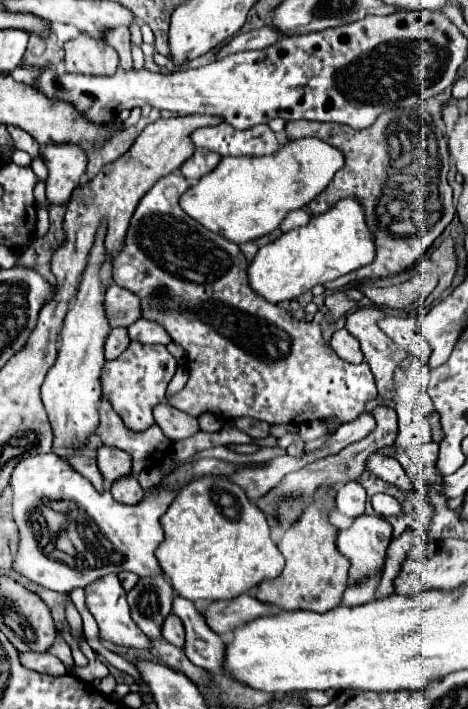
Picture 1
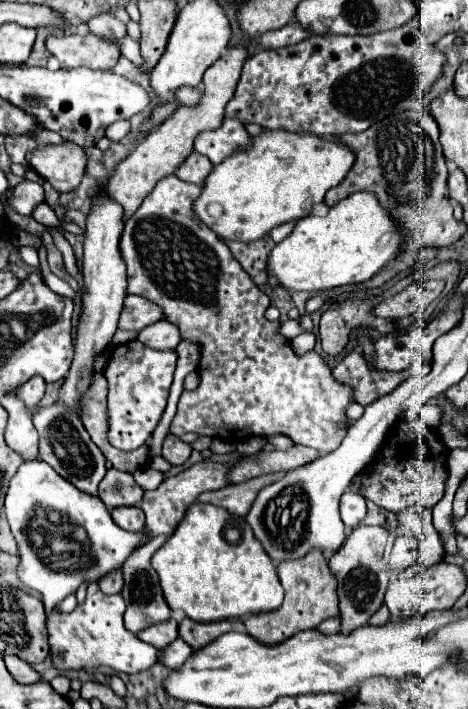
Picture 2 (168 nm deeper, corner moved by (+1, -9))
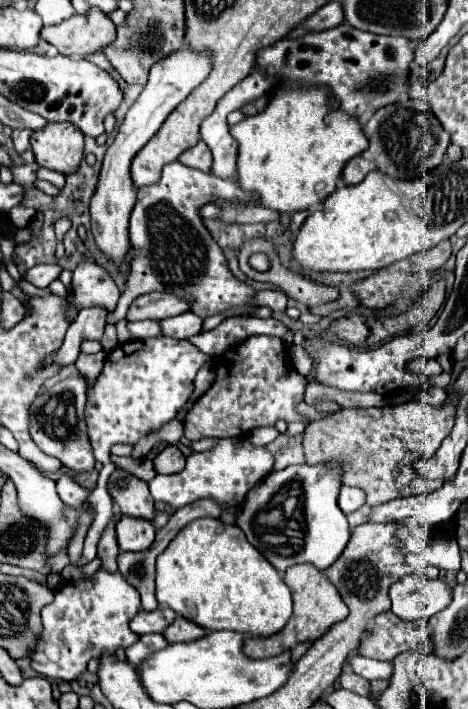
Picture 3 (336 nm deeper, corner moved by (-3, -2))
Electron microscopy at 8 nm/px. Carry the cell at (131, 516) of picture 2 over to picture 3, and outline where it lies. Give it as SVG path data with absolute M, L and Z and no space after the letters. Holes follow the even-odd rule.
M121 517L117 523L117 541L121 551L145 551L155 541L155 527L149 521Z

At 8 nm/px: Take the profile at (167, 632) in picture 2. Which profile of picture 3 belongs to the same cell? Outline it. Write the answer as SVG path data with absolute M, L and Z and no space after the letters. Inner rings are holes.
M163 607L163 609L155 609L155 611L139 611L133 619L131 619L131 629L137 635L145 635L145 633L161 633L161 629L165 629L167 625L173 623L177 613L173 613L173 609Z

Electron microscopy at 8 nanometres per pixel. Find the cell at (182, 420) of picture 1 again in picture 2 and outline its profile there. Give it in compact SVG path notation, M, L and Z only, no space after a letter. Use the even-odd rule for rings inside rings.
M169 434L163 444L163 458L173 466L181 466L191 456L191 444L179 440L177 436Z

